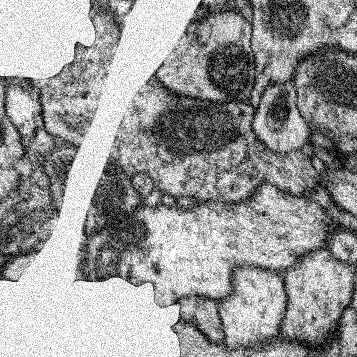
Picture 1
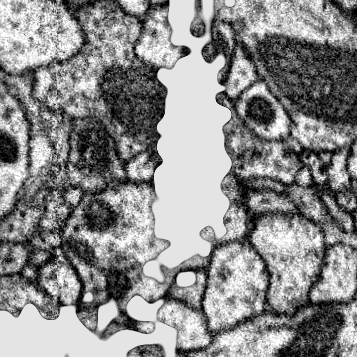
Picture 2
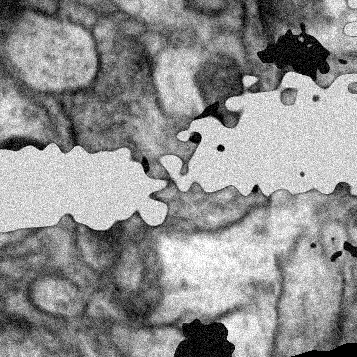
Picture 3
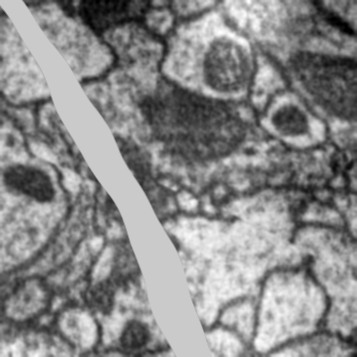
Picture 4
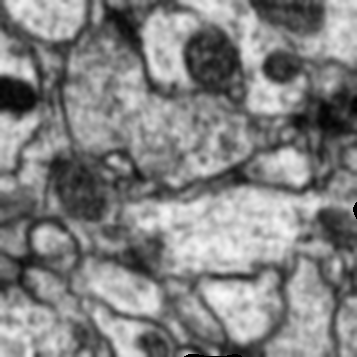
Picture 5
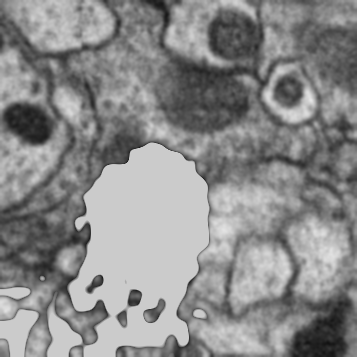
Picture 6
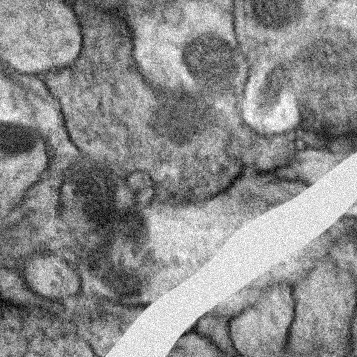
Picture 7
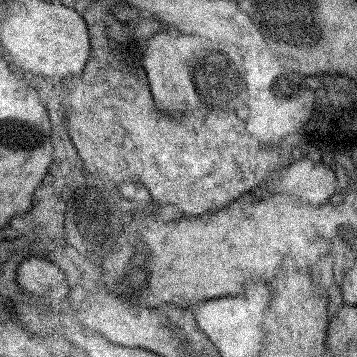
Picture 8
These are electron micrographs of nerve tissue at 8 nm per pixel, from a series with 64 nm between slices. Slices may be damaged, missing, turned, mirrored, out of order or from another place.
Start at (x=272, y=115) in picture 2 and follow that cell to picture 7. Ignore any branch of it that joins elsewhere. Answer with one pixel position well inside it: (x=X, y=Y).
(x=272, y=108)

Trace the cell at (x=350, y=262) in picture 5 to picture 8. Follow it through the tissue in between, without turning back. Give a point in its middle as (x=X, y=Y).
(x=344, y=257)

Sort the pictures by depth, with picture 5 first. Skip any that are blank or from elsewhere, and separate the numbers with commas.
5, 8, 3, 7, 1, 6, 4, 2

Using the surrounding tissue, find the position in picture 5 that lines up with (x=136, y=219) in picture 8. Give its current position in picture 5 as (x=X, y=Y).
(x=119, y=188)

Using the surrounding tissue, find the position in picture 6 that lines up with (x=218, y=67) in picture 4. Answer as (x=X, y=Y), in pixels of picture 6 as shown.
(x=223, y=33)

